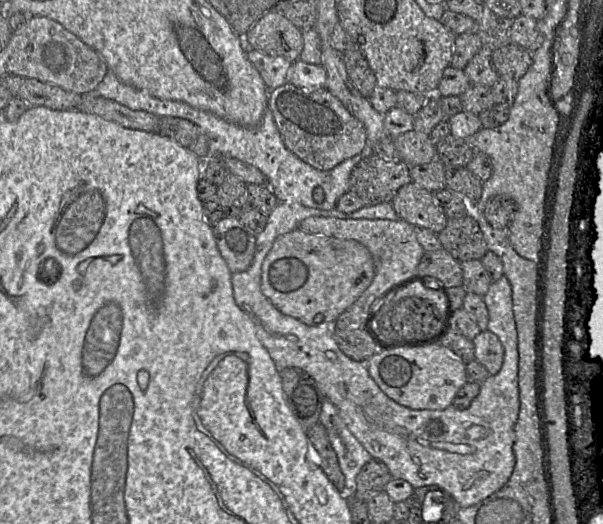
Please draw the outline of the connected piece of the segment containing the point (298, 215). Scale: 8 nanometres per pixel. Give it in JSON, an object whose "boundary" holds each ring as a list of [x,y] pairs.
{"boundary":[[[278,202],[267,218],[264,230],[256,235],[256,249],[251,265],[245,271],[232,274],[231,278],[236,304],[254,323],[257,336],[277,369],[282,371],[289,367],[297,367],[308,372],[316,380],[326,399],[336,406],[348,430],[372,458],[383,462],[388,467],[392,478],[405,480],[413,488],[426,485],[439,486],[449,494],[459,508],[475,505],[500,490],[509,480],[515,466],[514,426],[519,414],[517,329],[513,314],[512,291],[508,279],[502,276],[500,279],[492,281],[483,296],[488,311],[487,330],[498,337],[504,350],[503,363],[499,372],[489,375],[480,384],[478,396],[467,409],[460,410],[451,405],[444,410],[413,410],[389,398],[372,378],[365,362],[354,361],[341,351],[334,336],[334,324],[307,325],[281,313],[262,293],[261,267],[275,239],[296,229],[304,219],[311,216],[369,220],[399,219],[390,202],[365,206],[352,213],[344,213],[336,209],[311,208],[298,203]]]}

